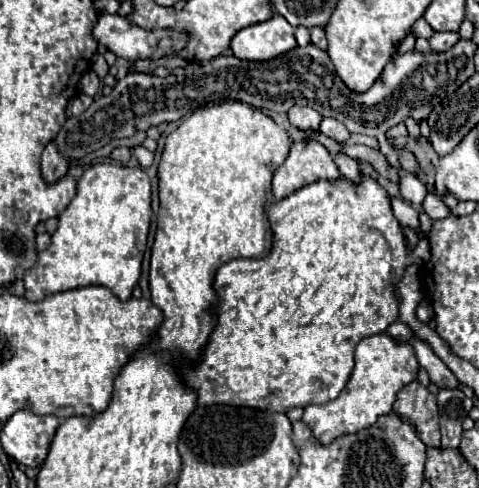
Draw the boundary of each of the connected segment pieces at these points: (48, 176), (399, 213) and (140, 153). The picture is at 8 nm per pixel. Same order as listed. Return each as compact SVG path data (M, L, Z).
M55 141L47 143L47 147L43 151L43 157L41 157L41 173L43 173L43 179L47 183L55 183L57 179L61 179L67 173L67 167L69 167L69 159L63 157L57 151Z
M391 197L391 209L393 209L393 215L401 221L401 225L407 225L407 227L413 227L419 231L417 211L411 207L411 203L397 199L397 197Z
M137 146L133 149L135 157L141 167L146 168L152 165L154 153L143 146Z

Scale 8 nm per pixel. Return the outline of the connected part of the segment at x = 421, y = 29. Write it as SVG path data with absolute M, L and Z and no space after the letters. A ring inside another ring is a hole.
M417 19L413 25L411 25L411 33L415 37L423 37L423 39L429 39L433 35L431 31L431 25L425 21L425 19Z

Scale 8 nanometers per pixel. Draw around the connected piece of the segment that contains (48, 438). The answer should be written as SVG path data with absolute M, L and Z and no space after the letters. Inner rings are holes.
M17 411L7 419L1 429L1 445L5 453L21 465L41 467L49 445L53 441L55 429L59 427L59 419L53 415L35 415L31 411ZM41 435L41 445L37 443Z

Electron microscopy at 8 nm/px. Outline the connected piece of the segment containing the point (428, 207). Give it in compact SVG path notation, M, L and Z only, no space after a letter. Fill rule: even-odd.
M429 193L423 201L423 211L431 217L431 219L443 219L447 215L451 215L451 209L433 193Z

